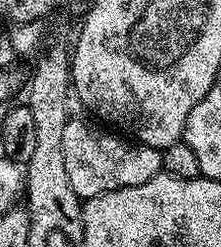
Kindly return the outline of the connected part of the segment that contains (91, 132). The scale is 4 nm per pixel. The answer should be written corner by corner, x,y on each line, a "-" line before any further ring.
83,119
68,120
61,142
61,148
65,150
65,172
69,175
69,187
73,187
81,199
105,195
121,187
137,187
137,183
149,183
149,179
163,172
163,154
160,150
91,125
86,125

